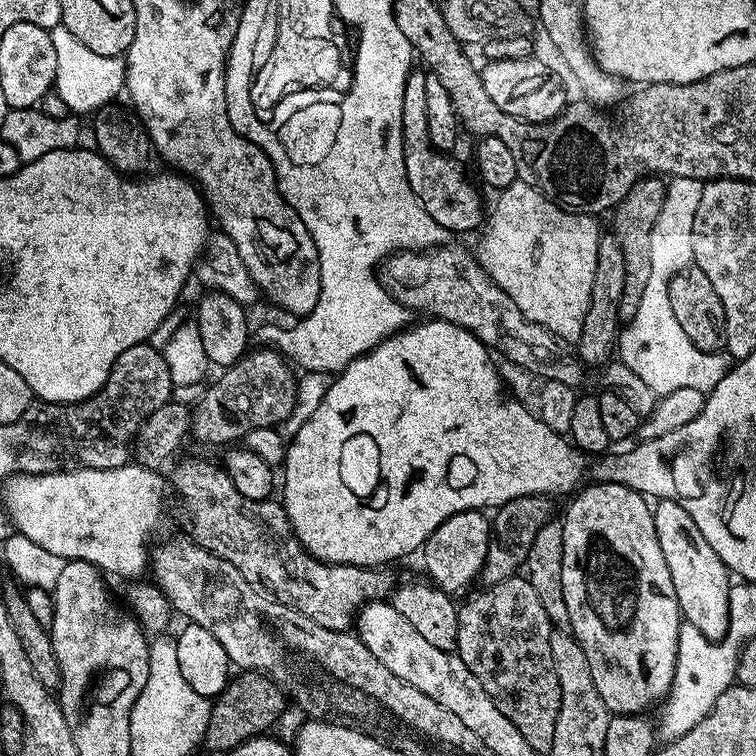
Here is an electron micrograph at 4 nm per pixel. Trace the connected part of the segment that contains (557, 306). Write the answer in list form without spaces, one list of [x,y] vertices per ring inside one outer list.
[[[519,182],[506,190],[508,196],[508,224],[487,225],[488,233],[474,248],[477,262],[482,265],[486,274],[510,298],[518,310],[535,324],[546,326],[561,341],[574,342],[582,334],[582,318],[586,318],[586,306],[590,306],[590,286],[594,286],[594,266],[598,266],[598,242],[602,235],[599,219],[570,212],[566,208],[549,200],[547,196],[528,184]]]

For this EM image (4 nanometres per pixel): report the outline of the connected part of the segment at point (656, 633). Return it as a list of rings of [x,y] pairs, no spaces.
[[[599,482],[589,483],[571,500],[568,513],[562,516],[562,591],[570,612],[571,633],[582,646],[586,662],[590,662],[594,686],[598,686],[609,713],[647,713],[651,704],[659,705],[672,689],[682,623],[674,582],[654,530],[653,505],[641,492]]]

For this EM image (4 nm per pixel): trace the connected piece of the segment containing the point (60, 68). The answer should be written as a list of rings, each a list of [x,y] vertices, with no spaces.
[[[64,24],[49,29],[54,52],[57,55],[54,92],[62,98],[71,113],[78,116],[94,114],[98,109],[107,107],[125,89],[125,70],[127,61],[121,56],[108,56],[89,50]]]

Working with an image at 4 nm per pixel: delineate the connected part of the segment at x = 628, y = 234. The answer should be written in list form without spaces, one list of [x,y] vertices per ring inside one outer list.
[[[654,174],[649,175],[647,178],[641,178],[641,180],[633,186],[630,191],[626,194],[626,198],[622,198],[622,202],[616,205],[614,211],[611,213],[612,216],[612,228],[610,228],[611,235],[616,237],[616,241],[618,242],[618,246],[622,248],[622,259],[626,262],[626,283],[622,289],[622,302],[618,302],[618,314],[620,315],[621,321],[629,322],[634,318],[634,314],[638,311],[638,304],[642,301],[642,294],[646,291],[646,286],[649,285],[649,281],[651,278],[651,231],[654,230],[654,224],[658,221],[659,211],[662,210],[662,204],[664,200],[664,196],[658,196],[658,192],[656,192],[656,196],[654,196],[654,184],[659,184],[660,182],[654,182]]]

